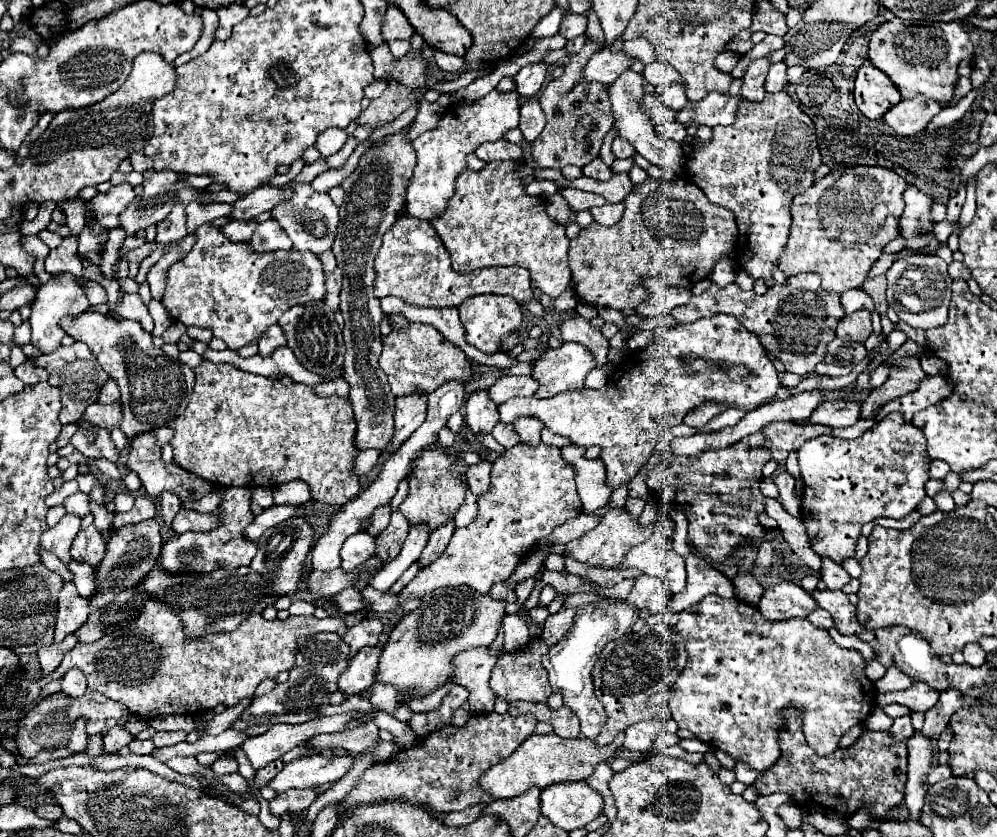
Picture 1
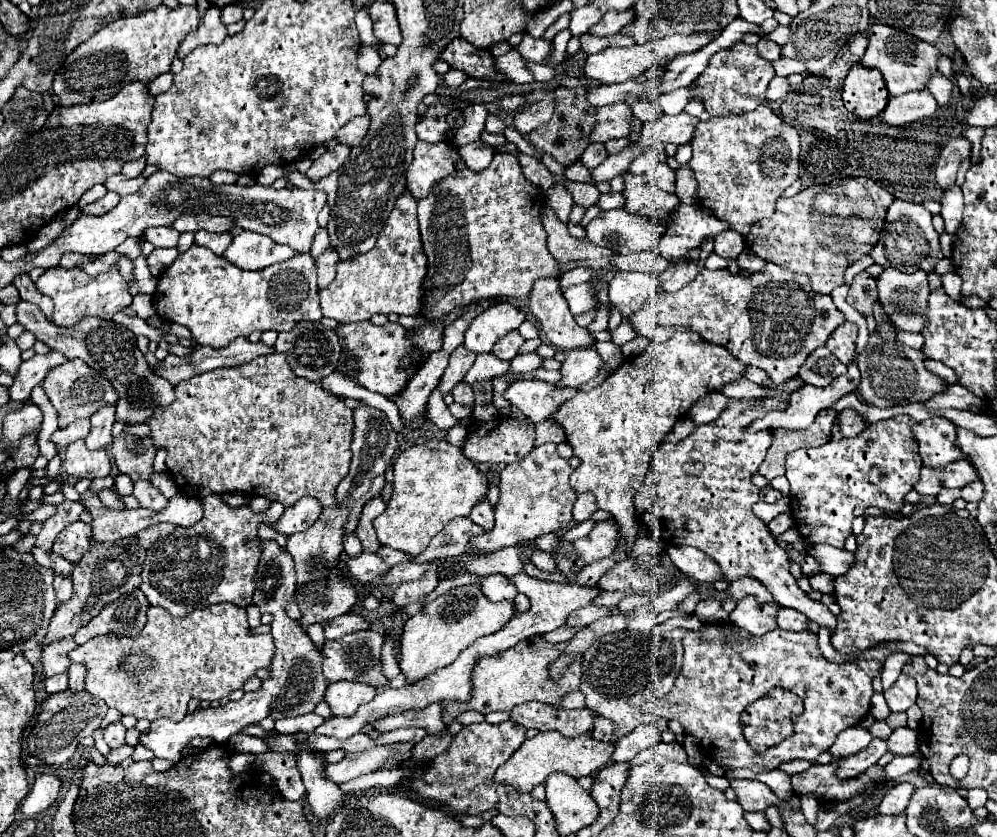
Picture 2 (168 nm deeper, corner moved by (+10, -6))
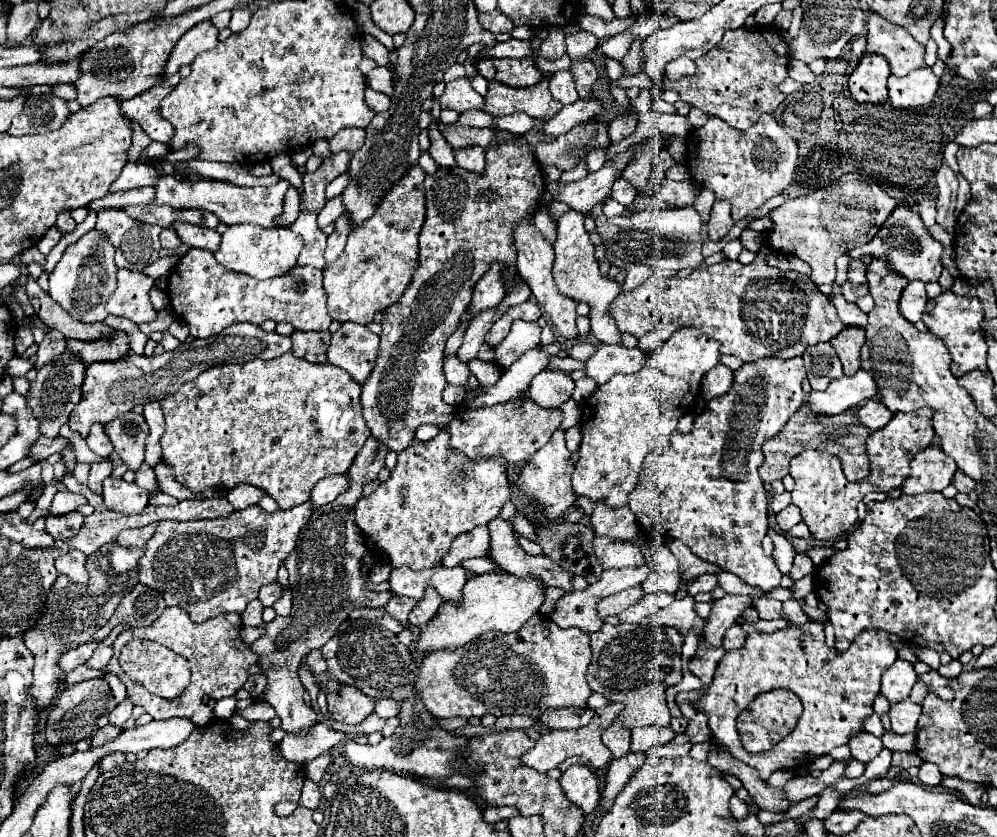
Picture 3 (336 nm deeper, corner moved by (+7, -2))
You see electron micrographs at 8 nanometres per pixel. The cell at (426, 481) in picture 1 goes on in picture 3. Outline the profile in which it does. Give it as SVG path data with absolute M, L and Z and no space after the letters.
M443 429L431 441L411 441L399 453L397 467L391 471L391 477L377 487L369 497L361 497L355 505L355 521L367 537L367 543L375 547L375 551L383 551L389 557L393 567L407 565L415 571L425 567L441 565L443 553L447 553L451 541L463 533L471 531L479 525L487 525L493 517L499 515L499 509L505 501L509 501L509 481L505 475L505 461L491 459L469 459L461 451L449 445L449 433Z

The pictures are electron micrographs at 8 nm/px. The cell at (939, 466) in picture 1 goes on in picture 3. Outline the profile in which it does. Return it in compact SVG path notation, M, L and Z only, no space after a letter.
M923 449L911 461L909 481L901 487L905 495L921 495L921 493L937 493L951 485L953 475L957 471L957 463L945 455L941 449Z

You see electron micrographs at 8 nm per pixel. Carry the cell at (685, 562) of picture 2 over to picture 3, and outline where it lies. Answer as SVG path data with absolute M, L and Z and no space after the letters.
M719 569L717 579L719 579L719 587L725 589L725 593L737 593L737 595L745 595L745 593L753 593L755 595L757 593L757 595L761 595L761 589L751 589L749 585L745 585L741 579L737 579L729 571Z

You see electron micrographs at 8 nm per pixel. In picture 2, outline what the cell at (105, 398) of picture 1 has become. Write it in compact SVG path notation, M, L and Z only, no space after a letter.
M110 405L98 409L90 417L90 435L86 437L86 447L96 451L96 449L106 449L112 443L112 425L114 425L114 409Z

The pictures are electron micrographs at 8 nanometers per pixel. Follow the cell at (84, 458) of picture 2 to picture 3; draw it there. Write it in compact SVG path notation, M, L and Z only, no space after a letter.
M105 457L103 461L97 461L97 463L91 463L89 467L89 481L87 481L87 487L93 489L95 493L101 493L101 483L103 479L107 479L113 471L113 463L109 457Z

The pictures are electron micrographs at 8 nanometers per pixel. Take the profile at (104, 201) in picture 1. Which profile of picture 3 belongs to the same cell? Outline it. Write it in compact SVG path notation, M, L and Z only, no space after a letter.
M107 207L97 213L95 229L109 235L115 247L115 263L131 271L143 271L159 257L159 233L155 225L143 225L133 221L123 207Z

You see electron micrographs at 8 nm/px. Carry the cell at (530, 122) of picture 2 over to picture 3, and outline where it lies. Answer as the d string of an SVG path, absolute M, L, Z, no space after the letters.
M557 71L549 83L549 89L551 89L553 97L563 105L569 105L569 103L579 99L575 85L573 85L573 77L569 77L567 71Z

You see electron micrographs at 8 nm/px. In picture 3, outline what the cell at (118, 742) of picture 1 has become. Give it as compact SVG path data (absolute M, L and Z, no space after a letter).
M125 699L121 705L117 705L111 715L109 715L109 723L111 725L117 725L119 729L123 729L125 721L131 717L131 709L133 709L133 703L129 699Z

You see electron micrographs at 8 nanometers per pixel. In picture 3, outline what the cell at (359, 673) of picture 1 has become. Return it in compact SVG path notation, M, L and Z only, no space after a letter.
M339 685L337 691L327 695L327 709L333 719L357 725L375 709L375 699L367 697L353 685Z

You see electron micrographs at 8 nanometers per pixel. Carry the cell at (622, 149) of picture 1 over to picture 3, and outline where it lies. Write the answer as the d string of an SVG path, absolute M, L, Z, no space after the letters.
M623 111L619 117L615 117L609 123L609 139L611 139L611 143L619 143L625 137L629 137L635 131L635 127L637 127L637 119L629 111Z

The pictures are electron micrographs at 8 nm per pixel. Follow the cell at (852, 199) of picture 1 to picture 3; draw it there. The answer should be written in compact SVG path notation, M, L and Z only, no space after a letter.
M849 173L839 183L817 189L807 197L795 197L769 211L773 229L767 235L767 245L773 253L793 255L811 265L811 279L815 285L835 281L835 261L851 249L869 243L891 211L897 199L889 197L873 179Z

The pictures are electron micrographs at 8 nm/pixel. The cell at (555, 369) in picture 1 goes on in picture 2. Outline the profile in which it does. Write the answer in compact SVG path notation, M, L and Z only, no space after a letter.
M594 347L568 351L566 361L562 363L560 369L562 381L558 383L558 387L578 387L582 383L588 383L596 375L600 375L602 369L604 369L604 361Z

